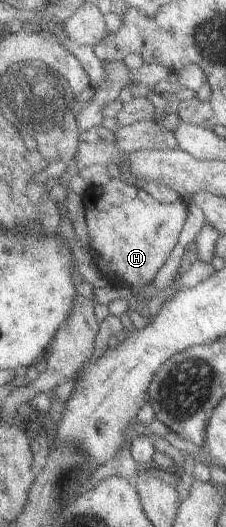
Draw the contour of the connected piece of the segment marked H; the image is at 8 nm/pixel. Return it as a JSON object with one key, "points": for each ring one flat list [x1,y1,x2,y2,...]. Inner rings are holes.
{"points":[[120,177,110,178,105,185,95,187,93,193,85,199,85,205,87,205,85,223,87,223,87,231,89,231,88,252,96,269,101,274,105,274,104,276,113,277,112,284,109,284,108,281,107,284,117,291,121,289,141,290,155,279,155,275,161,271,161,267,171,257,171,253,179,241,179,235,183,231,186,218,189,217,189,207,183,200,161,202,149,195,147,191,122,181],[115,279,116,283,120,284,117,288,113,285]]}

